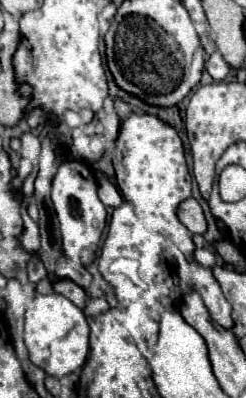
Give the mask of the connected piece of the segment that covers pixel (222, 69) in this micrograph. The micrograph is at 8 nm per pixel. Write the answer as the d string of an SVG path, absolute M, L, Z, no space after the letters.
M213 52L213 54L211 54L211 58L207 60L205 68L207 68L207 72L213 76L213 80L217 80L217 82L225 80L225 76L227 76L227 72L229 72L229 64L223 60L223 56L221 56L219 52Z

